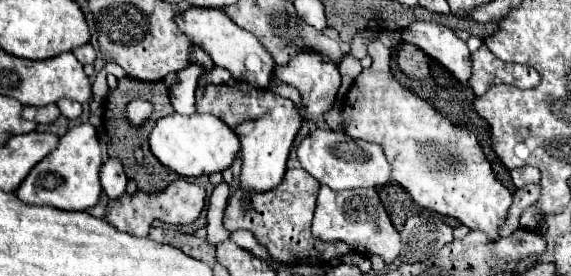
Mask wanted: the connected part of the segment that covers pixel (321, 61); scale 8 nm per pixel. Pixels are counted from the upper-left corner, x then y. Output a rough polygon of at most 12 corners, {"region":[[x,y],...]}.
{"region":[[310,52],[274,68],[294,86],[306,120],[332,110],[338,66]]}

